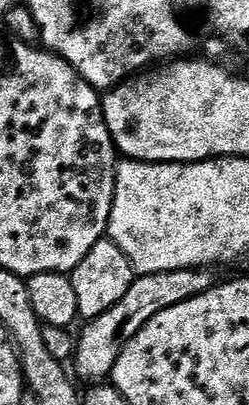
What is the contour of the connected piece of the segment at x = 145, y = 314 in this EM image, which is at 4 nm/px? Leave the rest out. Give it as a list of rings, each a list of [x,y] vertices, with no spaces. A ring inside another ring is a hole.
[[[185,269],[135,276],[132,287],[128,287],[124,299],[120,299],[116,307],[108,307],[104,315],[89,318],[85,322],[86,330],[82,334],[80,332],[77,334],[78,346],[72,362],[77,380],[90,381],[89,383],[105,382],[116,367],[116,359],[120,359],[120,351],[124,351],[124,347],[128,347],[132,338],[149,321],[156,319],[160,311],[168,311],[168,307],[176,307],[176,303],[196,299],[196,295],[204,295],[209,289],[215,288],[216,280],[214,281],[212,274],[210,269]]]

